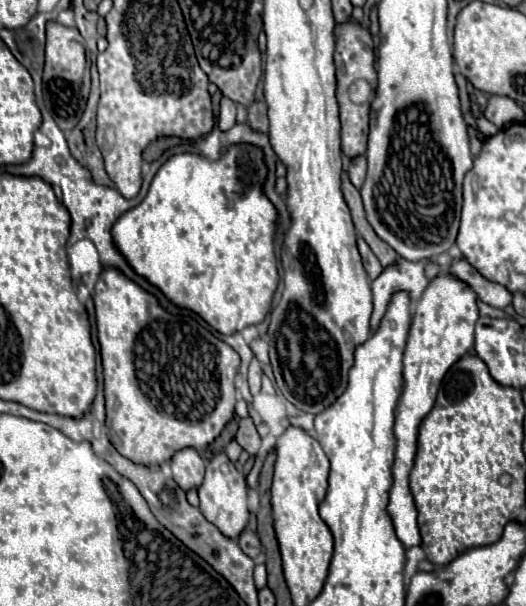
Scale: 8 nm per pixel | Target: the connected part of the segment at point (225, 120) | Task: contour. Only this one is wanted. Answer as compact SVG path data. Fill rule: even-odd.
M222 97L218 127L220 127L220 131L228 131L228 129L232 129L232 125L236 125L236 105L228 97Z

